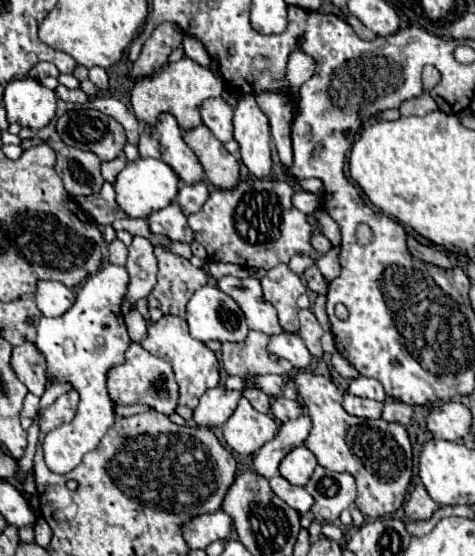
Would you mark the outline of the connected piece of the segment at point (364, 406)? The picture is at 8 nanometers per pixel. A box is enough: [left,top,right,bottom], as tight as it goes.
[342,394,382,418]

